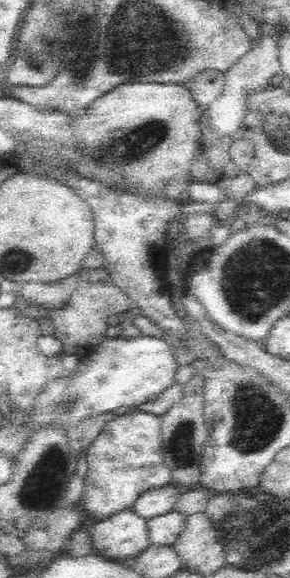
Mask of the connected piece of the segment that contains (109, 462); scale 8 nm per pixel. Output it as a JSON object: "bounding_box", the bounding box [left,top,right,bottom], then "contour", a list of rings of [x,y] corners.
{"bounding_box":[80,409,172,522],"contour":[[[132,409],[108,421],[97,439],[86,449],[89,469],[83,483],[84,494],[80,500],[85,513],[89,513],[95,521],[99,522],[114,513],[129,510],[133,502],[145,491],[170,485],[172,476],[164,463],[161,442],[161,420],[160,416],[155,414]]]}

